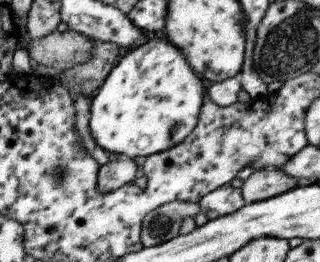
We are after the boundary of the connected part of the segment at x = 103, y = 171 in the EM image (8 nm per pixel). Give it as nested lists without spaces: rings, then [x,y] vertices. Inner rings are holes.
[[[110,157],[108,163],[97,172],[98,188],[100,188],[100,192],[112,192],[112,190],[117,190],[120,186],[133,181],[139,172],[140,167],[136,160]]]

